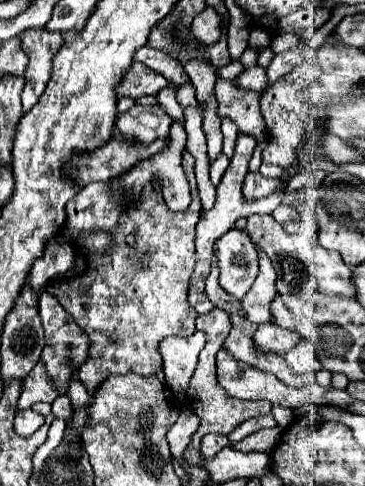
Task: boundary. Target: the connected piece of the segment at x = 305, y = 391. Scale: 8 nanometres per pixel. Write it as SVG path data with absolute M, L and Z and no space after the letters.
M221 349L217 353L217 379L221 383L221 387L231 395L231 397L237 397L241 400L267 400L271 401L273 405L281 405L281 407L301 407L303 403L313 403L313 405L327 405L325 399L323 399L323 393L327 389L323 387L287 387L283 385L275 375L271 373L263 373L243 361L237 361L235 357L231 357L225 349Z

